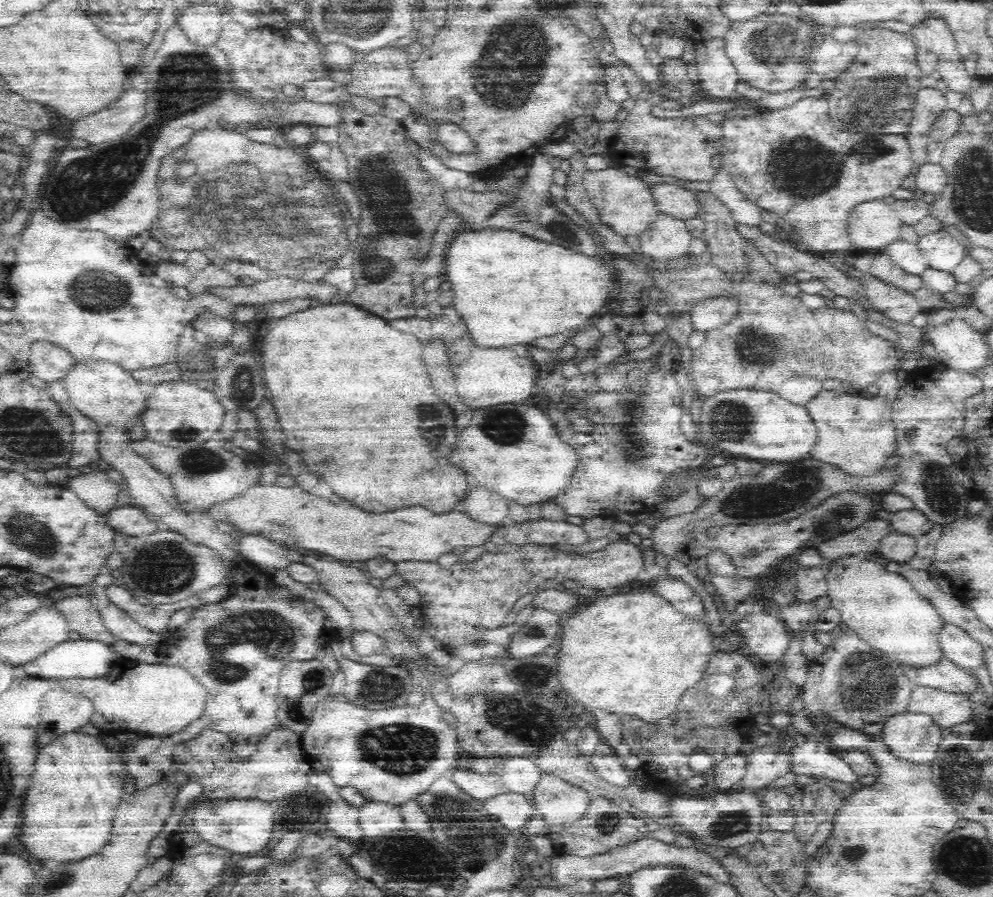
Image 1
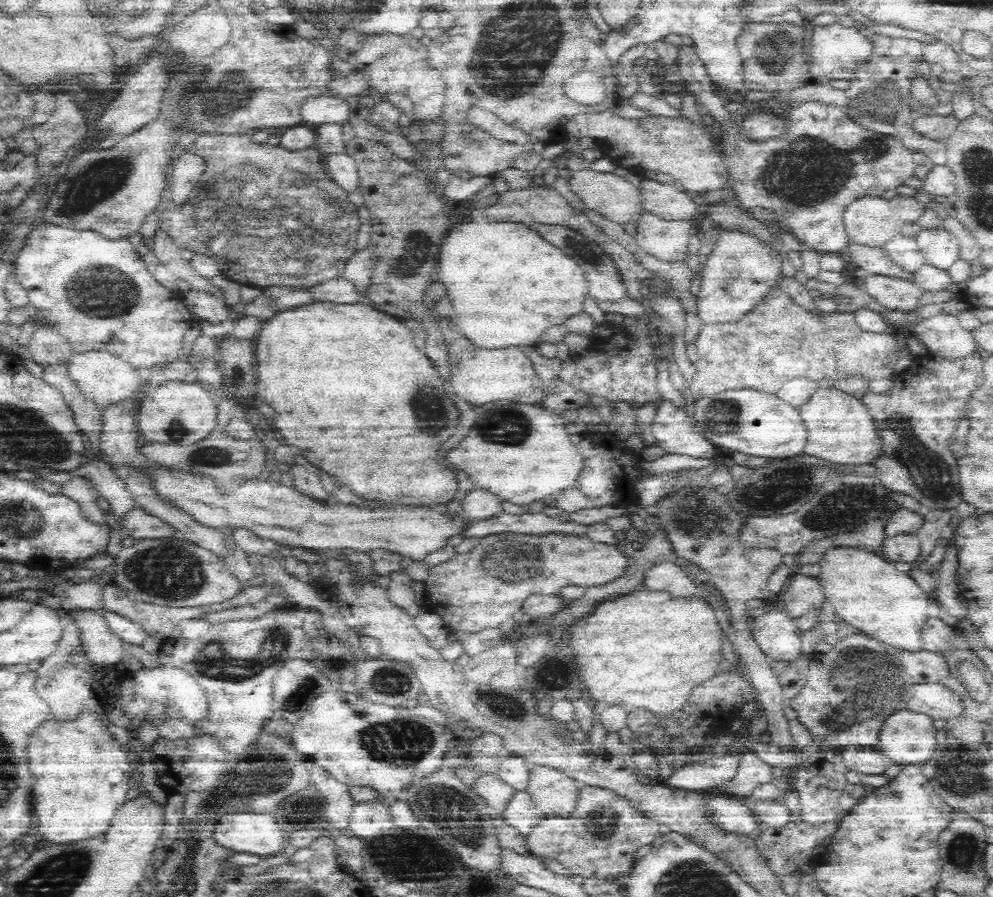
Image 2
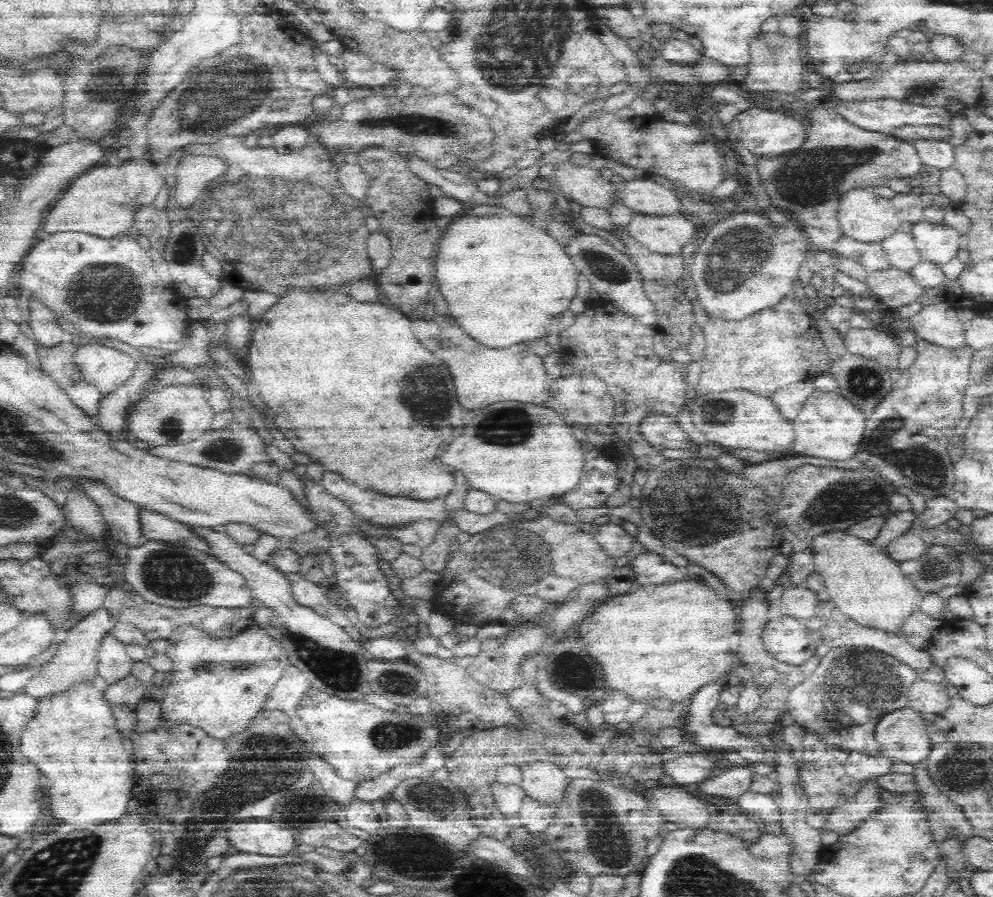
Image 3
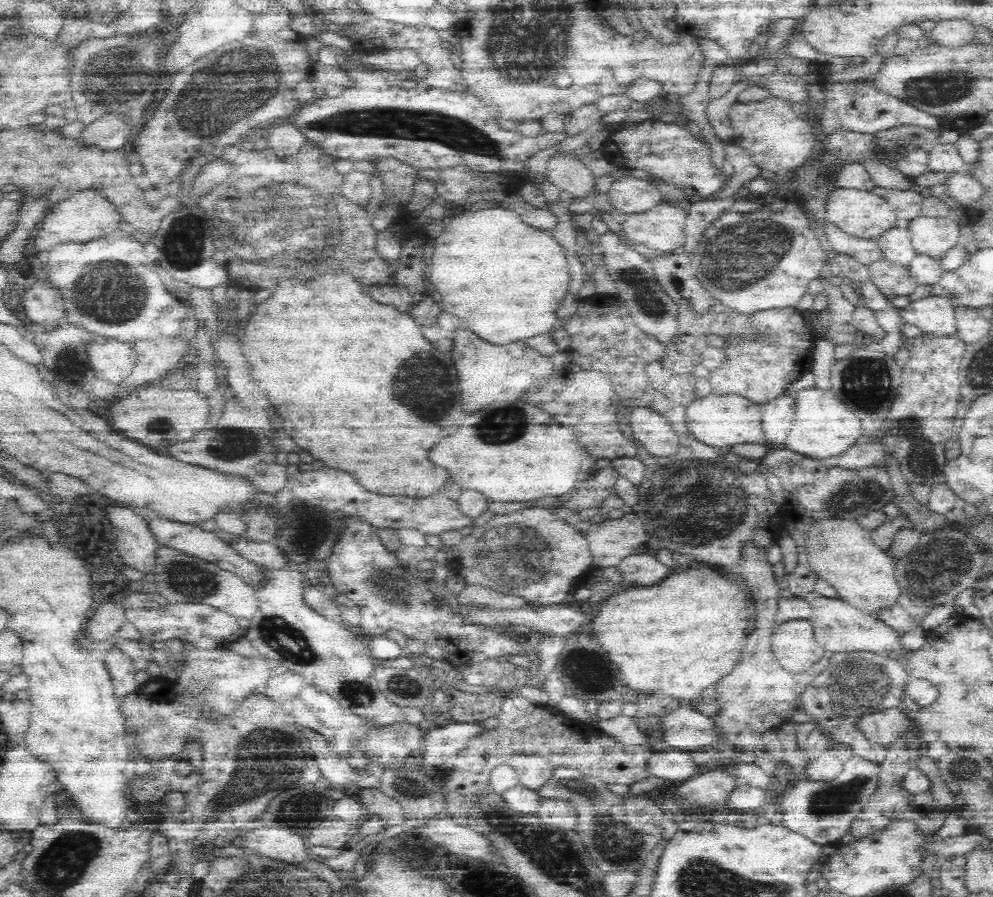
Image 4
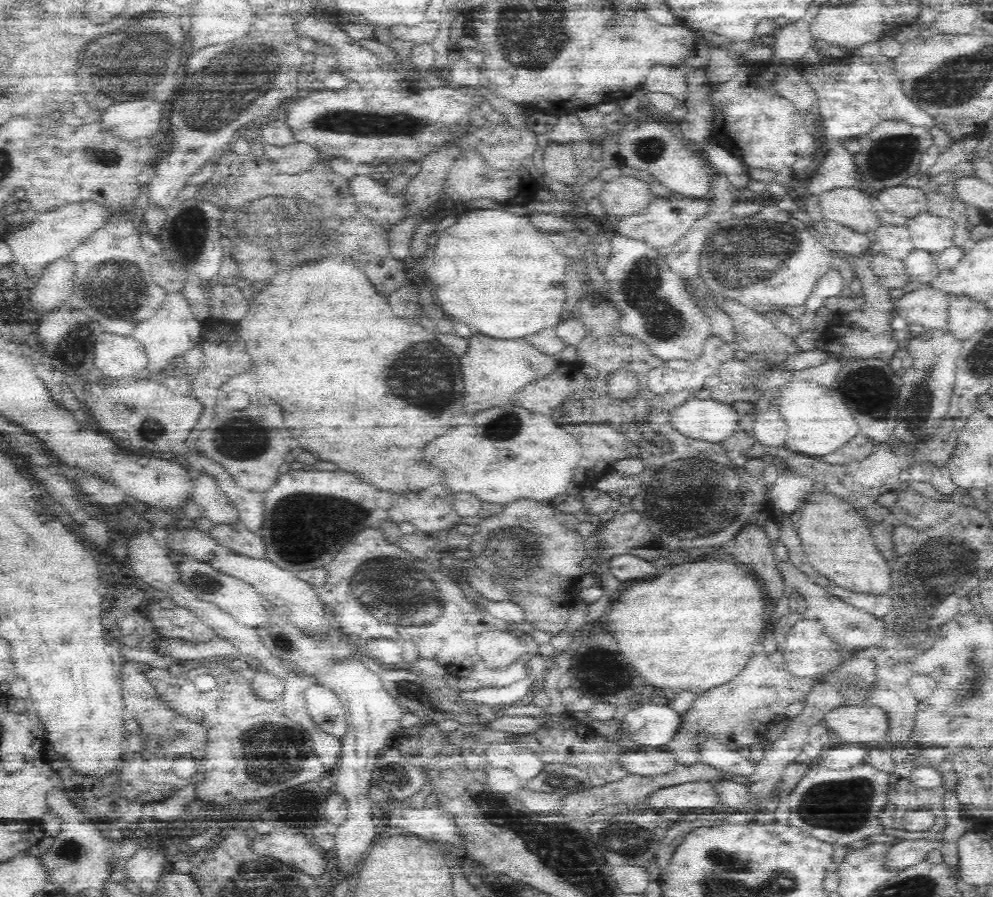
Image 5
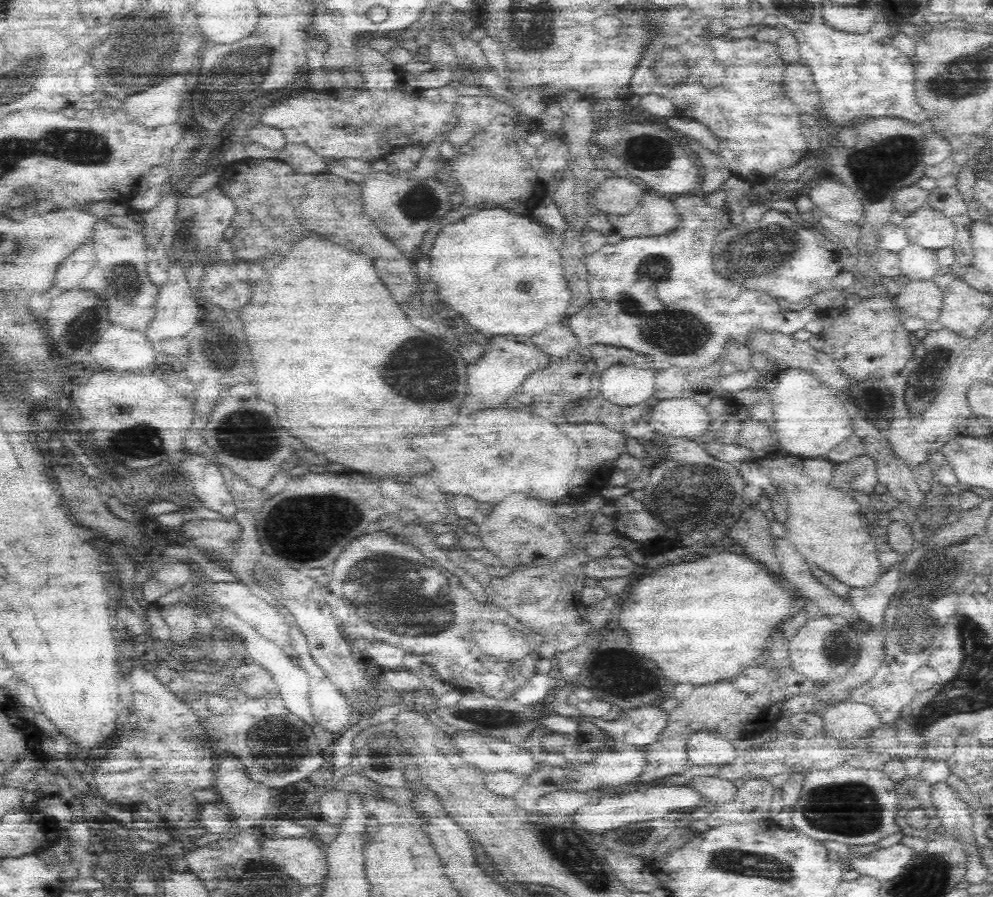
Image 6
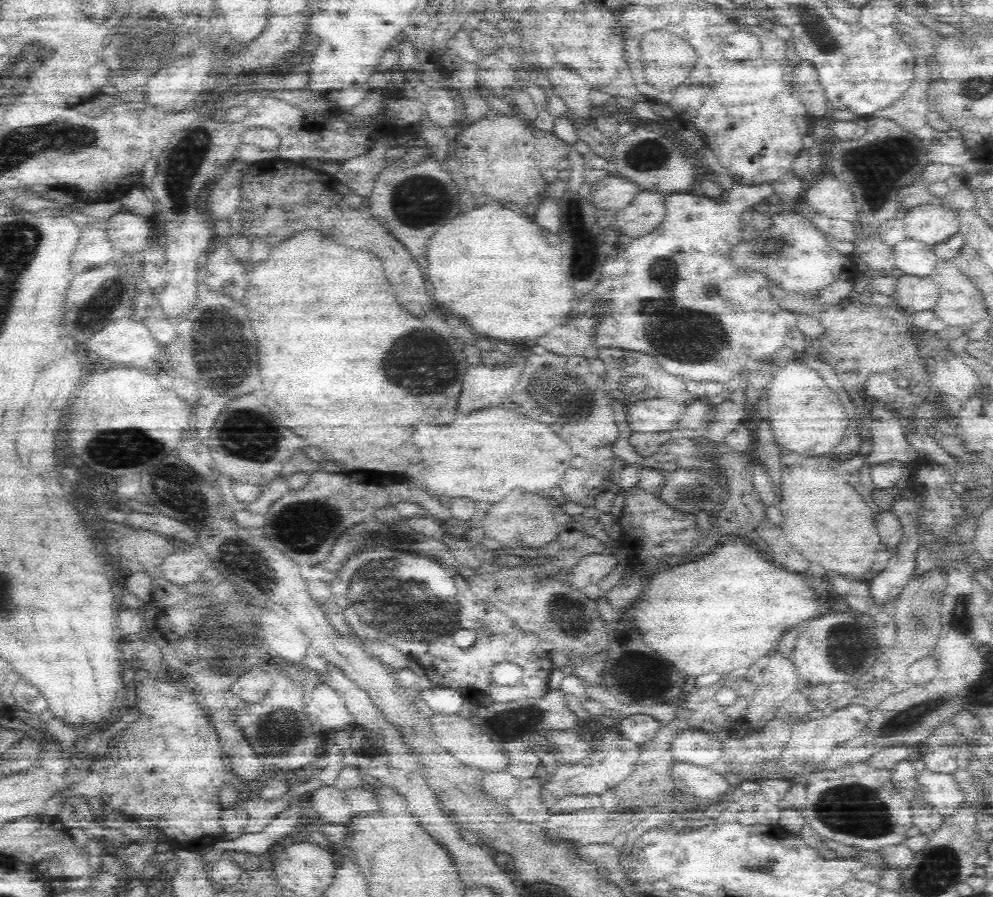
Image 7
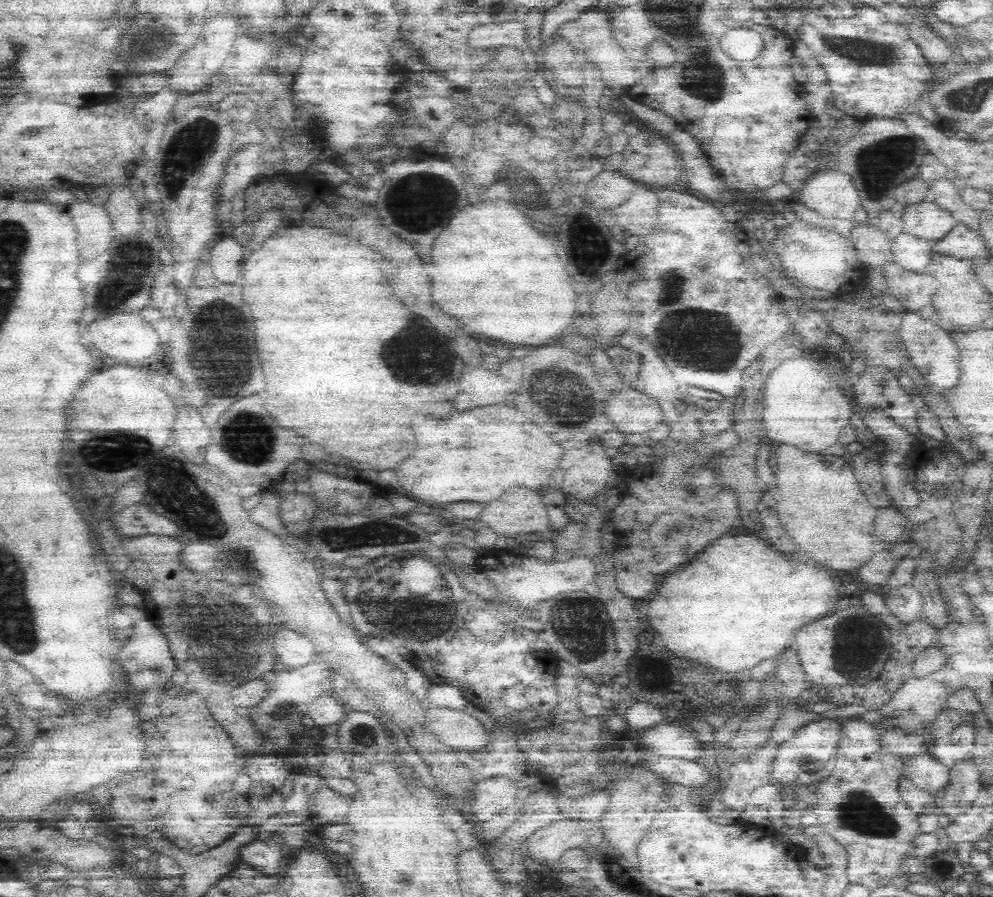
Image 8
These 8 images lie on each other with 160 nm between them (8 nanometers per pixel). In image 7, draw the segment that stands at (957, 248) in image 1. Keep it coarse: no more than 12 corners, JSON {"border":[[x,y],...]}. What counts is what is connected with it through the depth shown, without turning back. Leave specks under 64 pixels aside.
{"border":[[935,201],[908,209],[906,237],[936,246],[960,231]]}

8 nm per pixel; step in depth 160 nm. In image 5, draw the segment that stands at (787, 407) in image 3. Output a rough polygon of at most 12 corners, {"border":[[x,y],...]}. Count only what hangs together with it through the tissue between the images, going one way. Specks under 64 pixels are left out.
{"border":[[775,406],[758,414],[756,443],[784,446],[785,420]]}

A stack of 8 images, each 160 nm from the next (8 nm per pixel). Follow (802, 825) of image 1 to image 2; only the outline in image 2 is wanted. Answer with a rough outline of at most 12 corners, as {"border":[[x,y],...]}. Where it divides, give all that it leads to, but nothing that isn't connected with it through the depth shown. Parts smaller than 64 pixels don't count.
{"border":[[822,748],[792,771],[802,820],[842,818],[867,789],[850,783],[842,750]]}

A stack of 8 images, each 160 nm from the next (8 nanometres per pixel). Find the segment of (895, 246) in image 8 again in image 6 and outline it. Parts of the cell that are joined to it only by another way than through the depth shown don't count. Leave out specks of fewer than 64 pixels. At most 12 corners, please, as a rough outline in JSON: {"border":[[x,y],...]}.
{"border":[[908,244],[897,254],[902,276],[927,281],[936,251]]}

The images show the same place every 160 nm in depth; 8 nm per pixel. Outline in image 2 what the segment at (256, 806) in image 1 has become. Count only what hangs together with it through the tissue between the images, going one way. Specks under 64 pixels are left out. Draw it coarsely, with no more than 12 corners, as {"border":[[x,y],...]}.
{"border":[[267,813],[226,814],[214,838],[232,853],[278,855],[287,833]]}

